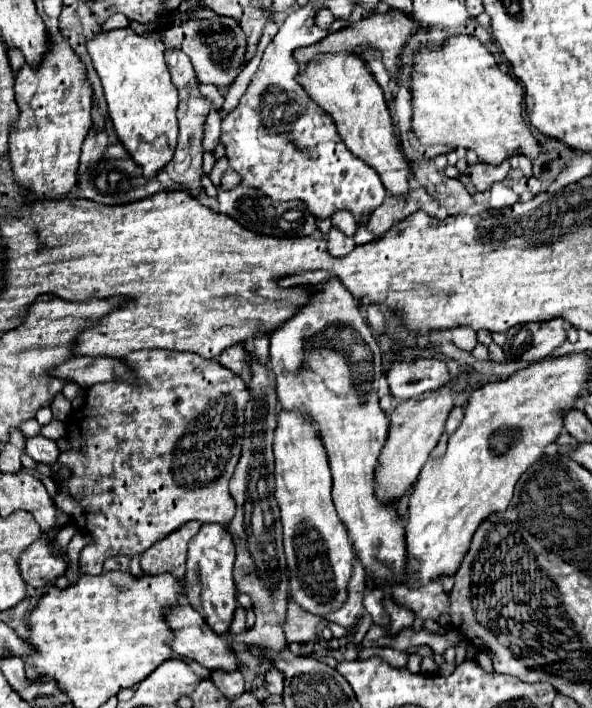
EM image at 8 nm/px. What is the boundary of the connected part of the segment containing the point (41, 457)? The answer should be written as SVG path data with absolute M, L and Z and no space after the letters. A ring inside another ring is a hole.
M30 437L26 441L26 453L36 459L38 463L46 463L46 465L54 465L58 461L58 455L60 455L60 449L56 445L56 441L48 439L48 437Z

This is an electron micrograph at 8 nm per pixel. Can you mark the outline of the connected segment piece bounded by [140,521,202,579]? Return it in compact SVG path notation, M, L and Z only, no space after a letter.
M190 521L180 529L172 531L164 539L156 541L148 551L142 553L140 565L148 575L172 573L176 579L184 579L186 573L186 551L188 541L198 533L202 523Z

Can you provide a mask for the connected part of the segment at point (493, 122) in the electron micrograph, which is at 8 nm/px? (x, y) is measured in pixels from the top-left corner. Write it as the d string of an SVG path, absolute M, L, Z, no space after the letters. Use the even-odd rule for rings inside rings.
M454 35L454 37L448 37L446 43L440 47L440 49L434 49L434 51L428 51L428 49L422 49L420 53L416 53L414 57L414 69L412 69L412 87L410 87L410 93L412 93L412 131L416 133L418 141L426 147L430 145L450 145L450 147L464 147L464 149L470 149L478 155L478 159L486 165L500 165L502 161L510 159L512 155L524 155L528 157L530 161L534 161L538 155L544 153L542 145L534 139L534 135L530 133L530 129L526 127L524 123L524 117L522 117L522 85L508 73L504 73L498 65L496 65L496 59L494 55L474 37L470 35Z

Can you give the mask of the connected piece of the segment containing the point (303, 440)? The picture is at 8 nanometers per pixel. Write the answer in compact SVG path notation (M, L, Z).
M282 411L274 433L274 459L274 497L278 501L280 521L284 527L290 595L308 613L324 617L340 609L348 599L354 551L346 527L340 523L332 503L328 457L324 455L324 447L320 447L320 439L316 439L316 427L300 419L296 413Z

